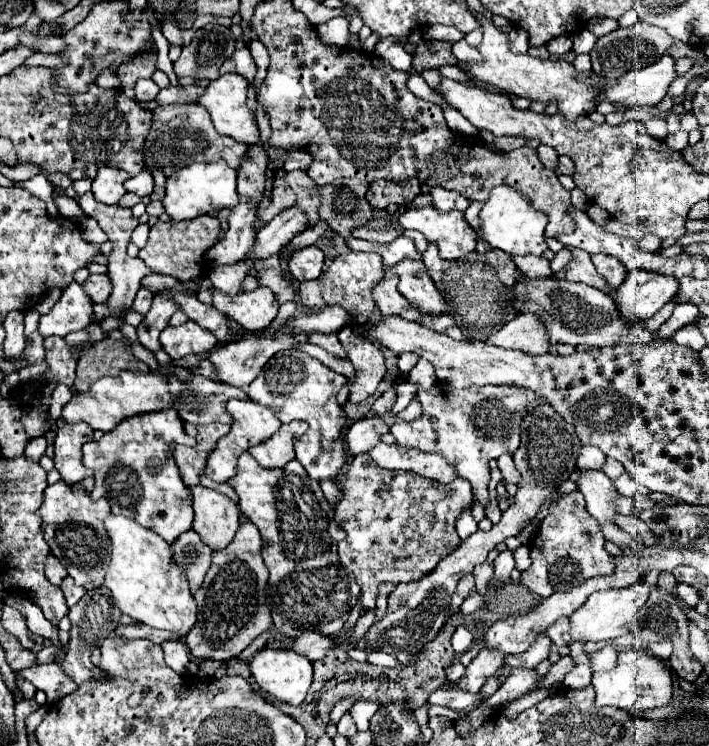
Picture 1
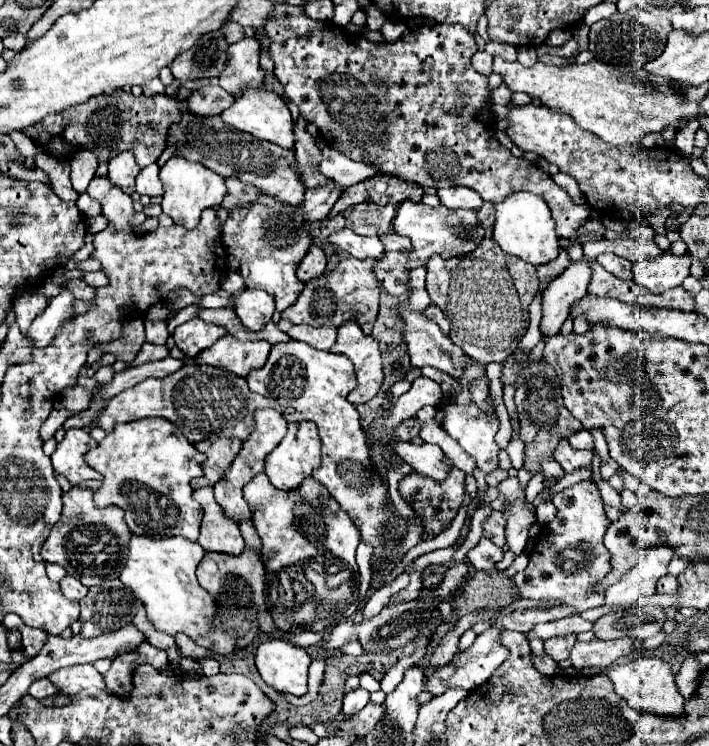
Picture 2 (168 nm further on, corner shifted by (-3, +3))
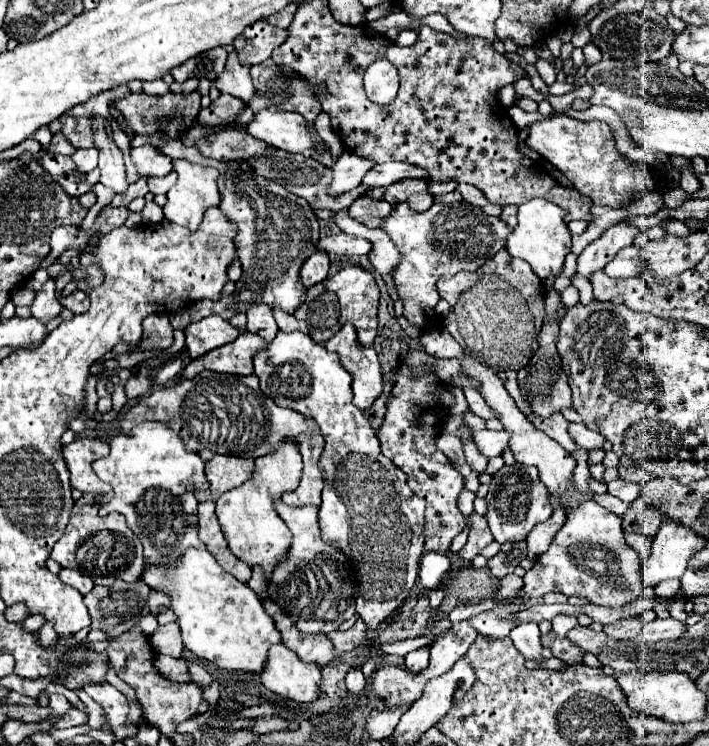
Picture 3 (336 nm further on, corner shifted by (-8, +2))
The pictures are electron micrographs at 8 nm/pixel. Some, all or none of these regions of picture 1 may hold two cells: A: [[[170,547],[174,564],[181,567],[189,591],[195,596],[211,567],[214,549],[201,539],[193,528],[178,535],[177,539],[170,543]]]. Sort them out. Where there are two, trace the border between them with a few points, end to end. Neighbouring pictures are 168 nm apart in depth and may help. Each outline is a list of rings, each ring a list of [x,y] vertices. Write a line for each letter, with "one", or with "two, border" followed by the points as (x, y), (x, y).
A: one

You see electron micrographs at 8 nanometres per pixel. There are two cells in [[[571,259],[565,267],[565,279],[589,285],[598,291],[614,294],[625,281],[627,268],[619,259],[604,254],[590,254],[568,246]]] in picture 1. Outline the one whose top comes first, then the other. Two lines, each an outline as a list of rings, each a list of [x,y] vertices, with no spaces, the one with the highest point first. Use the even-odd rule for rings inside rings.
[[[568,246],[571,259],[565,267],[565,279],[572,282],[580,282],[589,285],[598,291],[609,293],[608,283],[598,275],[590,253],[579,249],[579,247]]]
[[[590,254],[590,260],[602,279],[608,283],[610,294],[614,294],[621,283],[625,281],[627,268],[619,259],[604,254]]]

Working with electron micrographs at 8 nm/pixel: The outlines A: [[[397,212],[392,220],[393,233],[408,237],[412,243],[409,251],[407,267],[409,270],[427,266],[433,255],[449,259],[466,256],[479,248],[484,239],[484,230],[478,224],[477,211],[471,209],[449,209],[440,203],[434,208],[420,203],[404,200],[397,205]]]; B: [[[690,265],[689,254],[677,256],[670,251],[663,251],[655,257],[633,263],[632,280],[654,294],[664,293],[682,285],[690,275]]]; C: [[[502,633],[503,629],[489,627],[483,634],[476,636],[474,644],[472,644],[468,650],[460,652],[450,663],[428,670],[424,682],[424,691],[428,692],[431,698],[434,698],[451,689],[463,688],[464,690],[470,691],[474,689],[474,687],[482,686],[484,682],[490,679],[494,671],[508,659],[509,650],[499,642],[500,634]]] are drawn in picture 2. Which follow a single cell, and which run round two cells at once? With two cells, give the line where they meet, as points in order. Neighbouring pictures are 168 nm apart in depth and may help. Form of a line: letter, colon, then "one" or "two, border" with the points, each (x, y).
A: one
B: one
C: one

